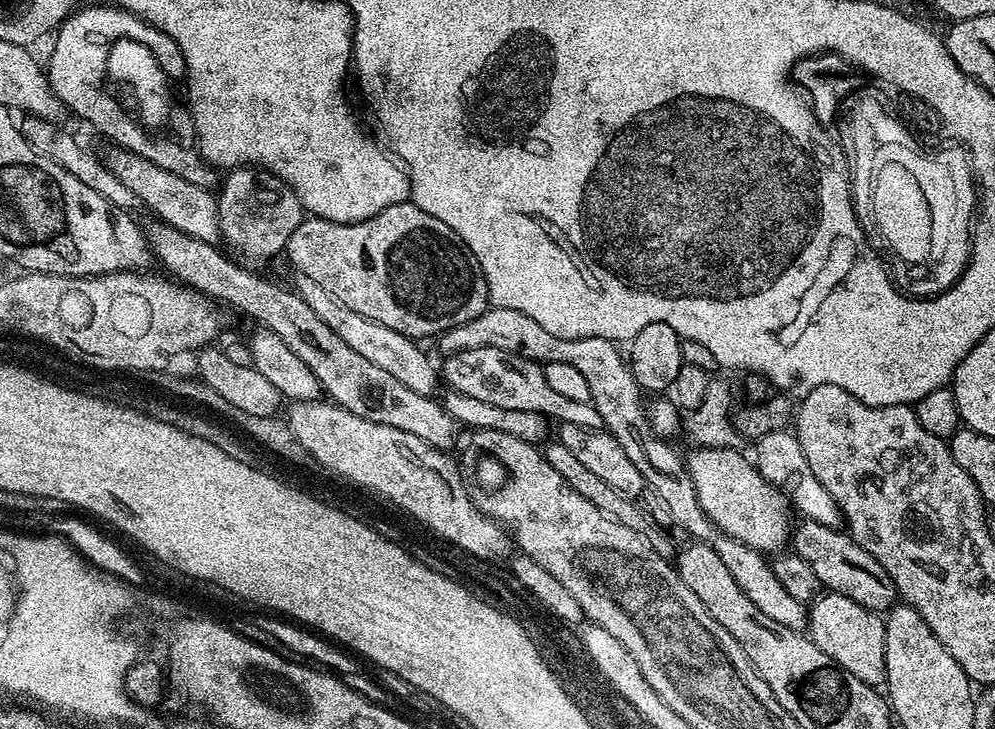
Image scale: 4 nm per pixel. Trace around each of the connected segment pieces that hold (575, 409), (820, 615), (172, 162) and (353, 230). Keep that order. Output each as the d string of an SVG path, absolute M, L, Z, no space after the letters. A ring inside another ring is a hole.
M478 347L475 350L466 350L462 352L456 352L452 356L447 356L443 359L444 364L441 363L440 366L440 372L441 375L444 377L444 375L448 378L449 382L453 389L457 392L464 392L467 395L472 395L474 398L478 398L482 400L482 402L486 402L488 404L492 404L492 406L498 406L498 408L506 409L506 410L524 410L524 411L536 411L538 413L545 414L548 418L554 418L554 416L557 416L558 419L564 420L566 423L565 425L573 426L573 427L581 427L583 429L601 429L603 427L604 421L600 413L595 409L593 403L591 401L588 401L586 403L584 402L578 402L577 400L567 398L567 396L558 394L556 390L552 386L550 386L548 380L544 376L544 370L543 367L537 362L537 361L523 361L521 359L514 359L511 356L511 353L507 352L503 348L498 347Z
M828 590L811 605L806 628L810 633L810 639L838 667L854 674L854 678L862 682L880 686L886 680L887 648L884 621L885 617L881 613L873 612L866 605L856 602L854 598L842 592Z
M119 6L113 8L83 8L77 7L60 25L55 33L56 41L52 44L52 57L46 63L48 78L52 82L52 89L56 96L69 113L81 116L84 120L89 120L106 139L112 140L119 147L127 152L138 154L154 166L162 166L162 170L170 170L186 182L194 182L202 188L215 189L218 184L217 173L211 167L206 166L203 156L188 149L179 149L169 144L162 143L162 135L154 134L147 136L145 129L135 124L130 117L124 113L124 108L104 89L106 81L106 66L109 52L107 43L100 44L104 32L116 34L128 23L128 9ZM144 132L146 133L144 133Z
M415 202L395 204L386 210L382 210L377 216L371 216L368 220L357 220L355 224L340 224L336 220L305 218L298 226L298 230L294 230L291 238L288 239L286 245L286 253L287 252L293 264L298 268L296 270L305 276L314 278L314 282L323 285L328 292L331 292L332 297L335 298L338 303L350 306L355 312L360 312L371 320L377 320L386 326L390 326L394 330L398 330L403 336L421 338L420 336L433 335L432 337L435 337L437 334L444 332L445 329L453 328L456 324L478 318L482 313L488 311L490 307L488 283L475 256L469 252L466 245L464 245L464 241L456 235L456 232L450 230L450 226L446 226L446 222L434 218Z

